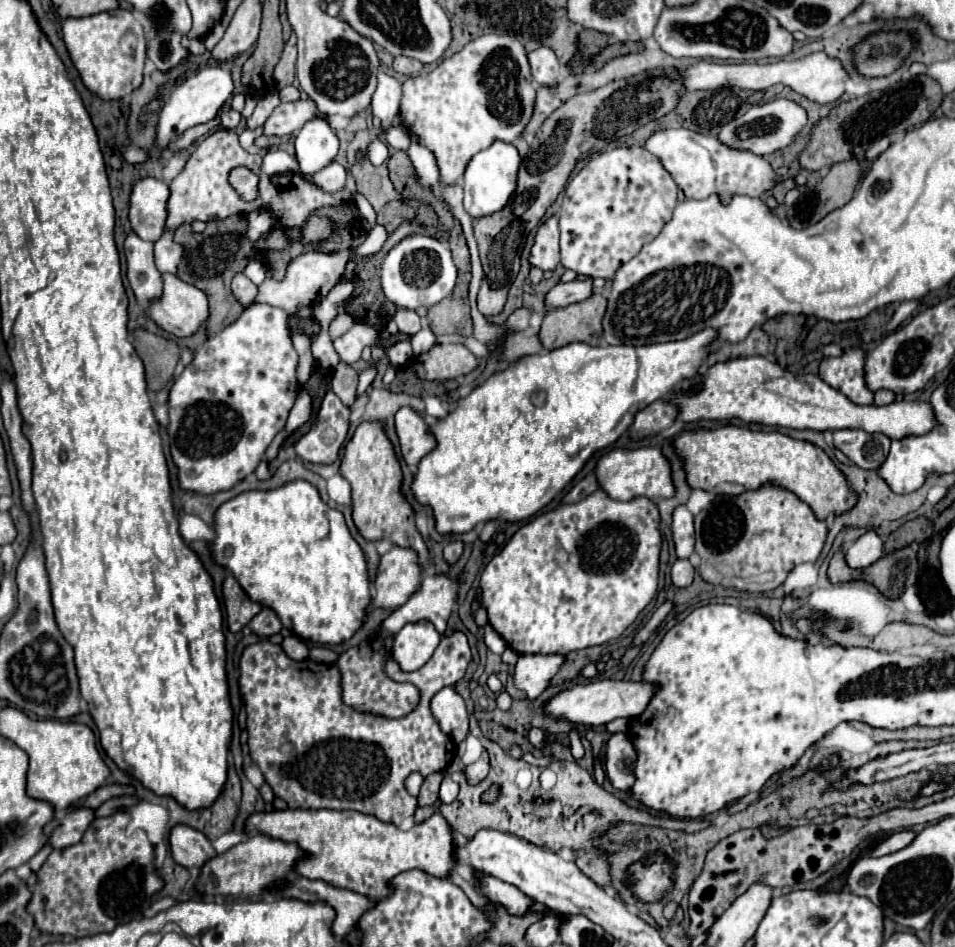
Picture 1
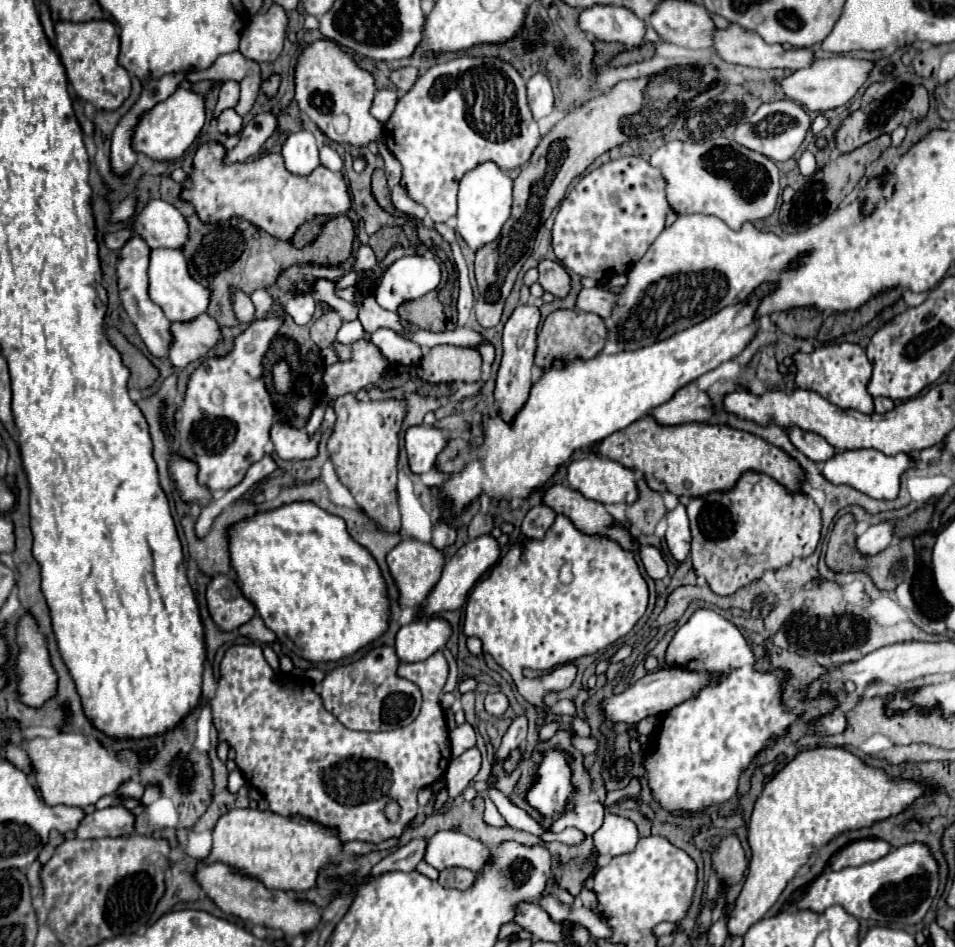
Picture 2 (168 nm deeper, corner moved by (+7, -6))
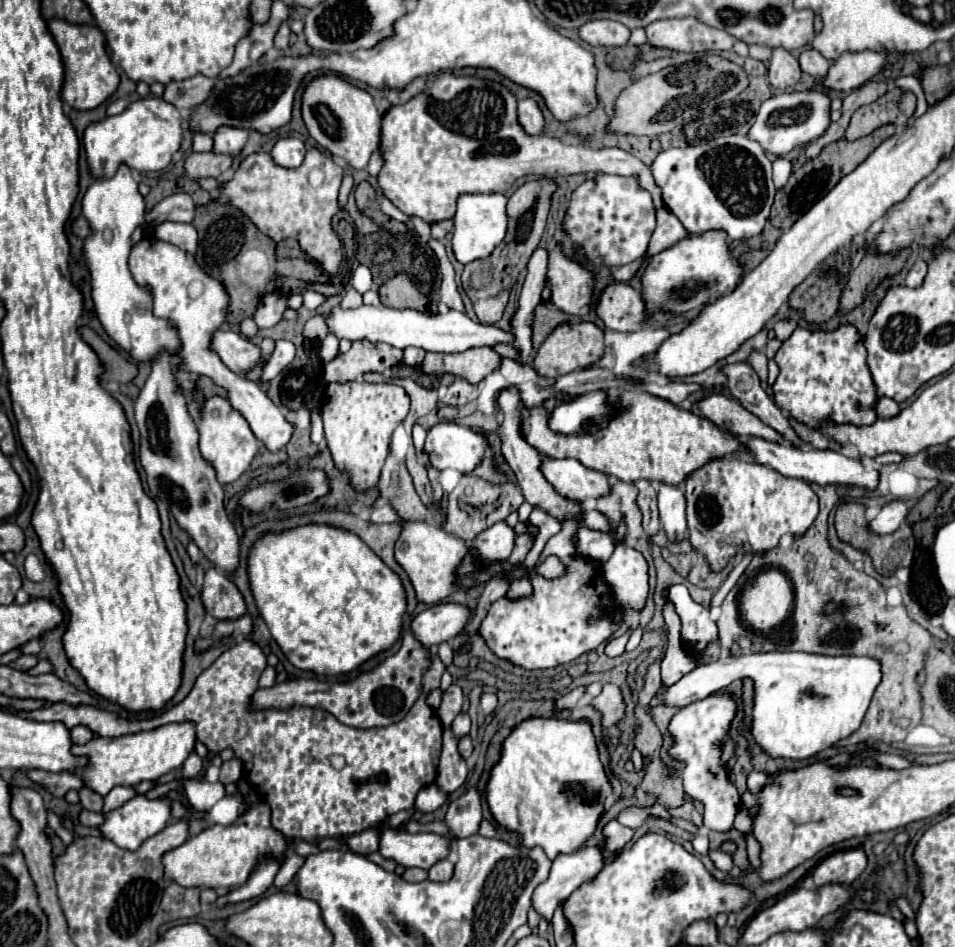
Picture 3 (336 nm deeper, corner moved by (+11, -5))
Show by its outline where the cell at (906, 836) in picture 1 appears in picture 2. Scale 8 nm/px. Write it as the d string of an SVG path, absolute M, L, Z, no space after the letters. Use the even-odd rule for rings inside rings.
M862 839L862 841L854 841L846 847L842 847L830 861L832 871L840 871L844 867L858 867L864 863L872 863L878 861L880 857L888 855L890 845L886 841L880 839Z

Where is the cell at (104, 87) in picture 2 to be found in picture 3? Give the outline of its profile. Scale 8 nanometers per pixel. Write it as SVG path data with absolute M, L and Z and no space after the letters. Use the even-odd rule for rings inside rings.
M50 20L48 22L50 34L56 40L62 62L64 62L64 86L62 86L62 98L76 110L92 110L106 102L118 88L120 76L110 62L110 56L106 52L104 34L98 26L76 26L66 20Z

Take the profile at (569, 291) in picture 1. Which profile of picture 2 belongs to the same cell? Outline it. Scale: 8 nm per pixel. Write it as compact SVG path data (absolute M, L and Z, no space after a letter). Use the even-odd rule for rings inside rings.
M592 287L592 289L582 289L578 297L578 309L590 311L600 315L602 319L612 315L612 309L616 307L616 293L604 289L604 287Z

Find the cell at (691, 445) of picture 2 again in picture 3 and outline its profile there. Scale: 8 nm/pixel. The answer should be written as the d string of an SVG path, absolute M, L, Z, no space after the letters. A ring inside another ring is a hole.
M608 388L608 396L620 402L626 410L616 414L606 428L596 434L556 434L548 428L546 420L550 410L562 402L566 396L554 396L546 400L540 408L534 408L528 418L522 420L522 434L540 452L550 454L550 458L574 458L584 466L600 470L608 476L616 476L624 482L636 480L658 480L670 486L680 484L692 472L700 470L712 460L724 458L726 454L744 452L744 444L738 436L714 426L708 418L682 410L668 400L656 398L648 392Z

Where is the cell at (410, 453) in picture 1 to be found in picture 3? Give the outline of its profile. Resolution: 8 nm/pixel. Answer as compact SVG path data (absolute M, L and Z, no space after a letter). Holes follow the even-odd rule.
M456 422L432 426L424 444L424 452L428 454L432 468L456 468L462 474L474 470L480 464L486 448L488 442L484 434L472 432L470 428Z

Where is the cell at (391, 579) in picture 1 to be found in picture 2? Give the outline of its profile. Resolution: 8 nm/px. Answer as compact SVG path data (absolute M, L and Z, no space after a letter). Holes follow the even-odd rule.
M402 537L400 545L392 551L392 555L388 555L388 567L392 577L396 579L396 585L400 589L400 603L402 607L418 607L426 601L428 593L434 589L436 581L442 575L442 567L444 567L444 553L440 549L436 549L432 543L422 543L410 537ZM410 543L412 543L412 551L410 551ZM408 545L408 551L402 551L402 547ZM400 549L400 551L398 551Z

